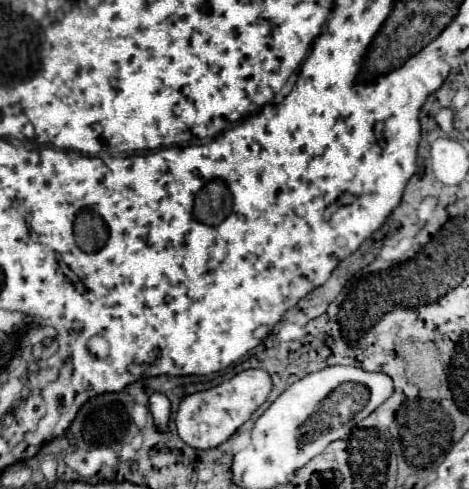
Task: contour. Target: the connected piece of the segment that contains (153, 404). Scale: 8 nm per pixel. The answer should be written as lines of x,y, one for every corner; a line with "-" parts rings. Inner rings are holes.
153,393
149,397
149,409
151,409
151,415
155,419
155,425
157,429
165,429
167,427
167,419
170,419
170,402
163,393

